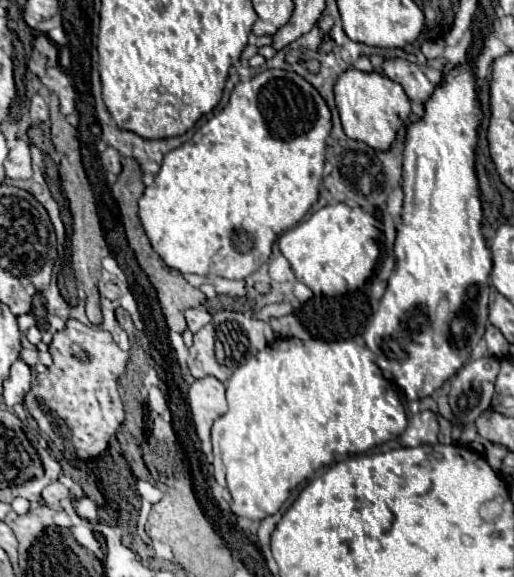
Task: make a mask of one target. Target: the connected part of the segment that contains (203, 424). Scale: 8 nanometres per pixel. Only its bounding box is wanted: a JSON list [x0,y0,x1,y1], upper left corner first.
[188,377,228,457]

